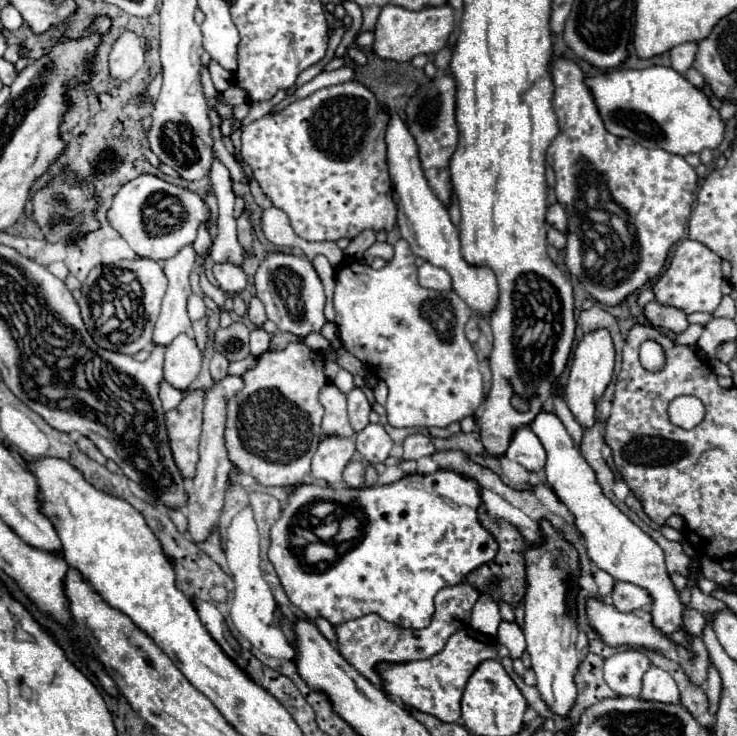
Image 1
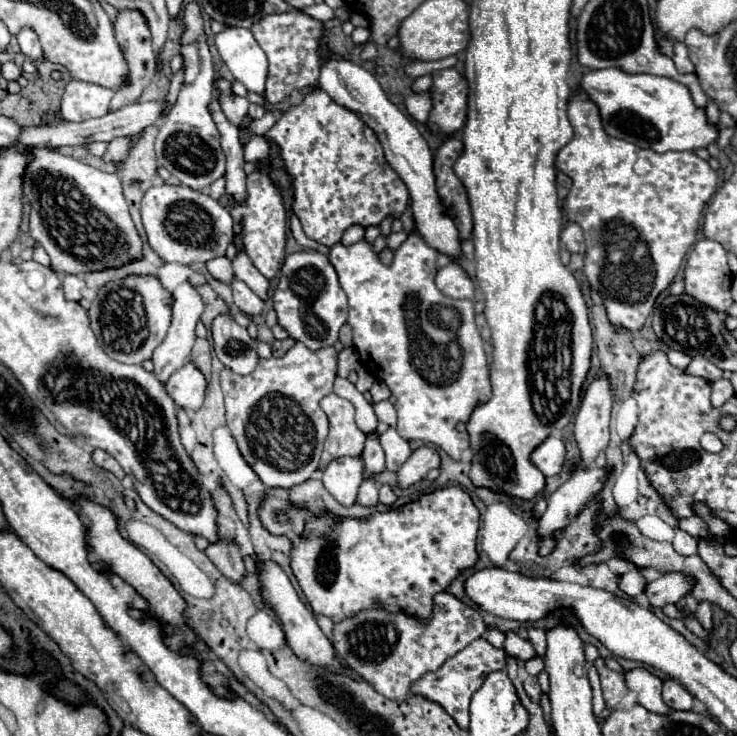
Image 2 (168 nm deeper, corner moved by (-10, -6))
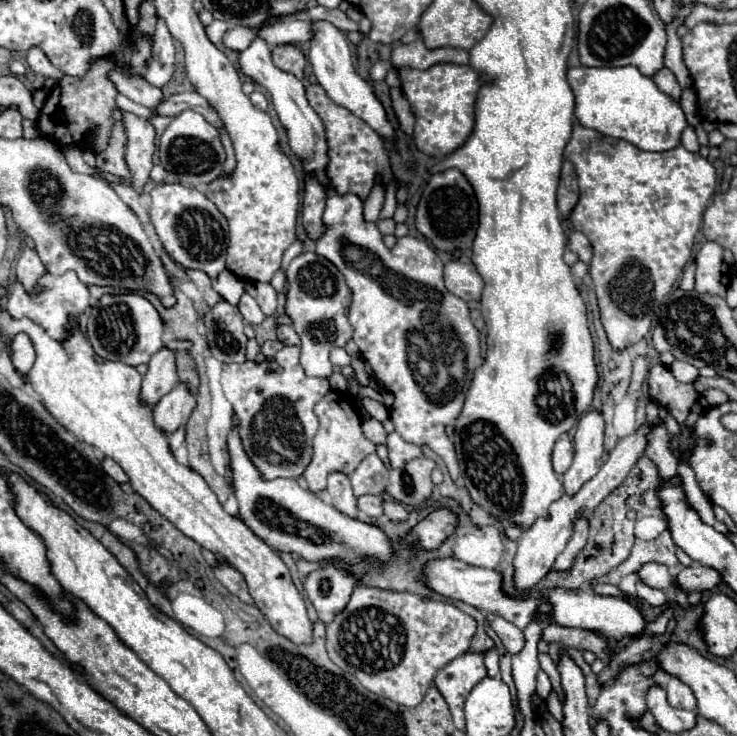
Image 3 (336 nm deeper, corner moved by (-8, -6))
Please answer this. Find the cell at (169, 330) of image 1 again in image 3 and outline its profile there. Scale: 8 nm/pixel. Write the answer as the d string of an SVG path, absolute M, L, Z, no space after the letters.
M161 348L149 362L149 372L143 376L139 398L143 404L155 406L177 384L179 384L179 378L175 368L175 354L167 348Z

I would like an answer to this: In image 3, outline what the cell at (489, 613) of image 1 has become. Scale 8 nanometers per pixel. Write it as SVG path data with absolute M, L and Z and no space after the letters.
M491 650L487 656L485 656L485 666L487 666L487 674L491 678L495 678L499 674L499 658L497 658L497 652Z

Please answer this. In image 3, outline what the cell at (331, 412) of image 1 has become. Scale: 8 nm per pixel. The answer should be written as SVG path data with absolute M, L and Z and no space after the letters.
M333 390L327 392L325 398L321 398L315 404L315 416L319 418L319 430L313 438L313 458L303 472L307 488L313 494L325 490L327 476L331 472L343 472L349 476L355 472L355 468L361 464L365 456L375 452L375 444L369 442L361 432L361 418L355 404L351 404L343 394Z

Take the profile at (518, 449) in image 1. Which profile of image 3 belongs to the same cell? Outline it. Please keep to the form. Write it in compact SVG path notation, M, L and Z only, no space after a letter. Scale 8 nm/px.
M563 434L553 448L553 468L557 474L565 474L571 462L573 462L573 444L569 436Z

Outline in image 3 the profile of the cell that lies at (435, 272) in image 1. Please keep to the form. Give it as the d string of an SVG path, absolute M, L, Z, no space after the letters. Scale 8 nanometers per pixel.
M451 260L449 264L445 264L445 286L451 294L459 296L465 302L479 302L483 292L483 278L473 264Z

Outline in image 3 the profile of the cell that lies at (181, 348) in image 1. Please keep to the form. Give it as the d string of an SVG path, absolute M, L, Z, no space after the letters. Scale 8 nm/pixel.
M177 384L153 410L155 426L165 432L173 434L177 428L183 428L189 414L193 412L193 394L187 390L185 384Z

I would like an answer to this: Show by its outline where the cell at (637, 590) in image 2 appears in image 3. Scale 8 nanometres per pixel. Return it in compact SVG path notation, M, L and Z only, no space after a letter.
M649 562L645 564L639 572L639 578L651 586L651 588L659 588L659 590L667 590L675 584L675 578L671 576L669 568L665 564L657 564L657 562Z

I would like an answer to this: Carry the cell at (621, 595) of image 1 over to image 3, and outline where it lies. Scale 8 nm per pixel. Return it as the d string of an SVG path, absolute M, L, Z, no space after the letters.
M689 566L689 568L681 568L679 574L677 574L677 582L679 586L689 592L689 590L697 590L697 592L703 592L703 590L711 590L715 588L719 582L721 582L721 574L713 568L707 568L707 566Z

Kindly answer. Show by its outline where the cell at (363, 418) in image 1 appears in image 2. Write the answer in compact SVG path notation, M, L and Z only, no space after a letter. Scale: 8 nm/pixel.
M375 432L367 434L367 442L365 442L365 450L363 450L363 462L365 462L365 472L367 476L379 474L385 470L383 466L383 448L379 444L379 436Z

